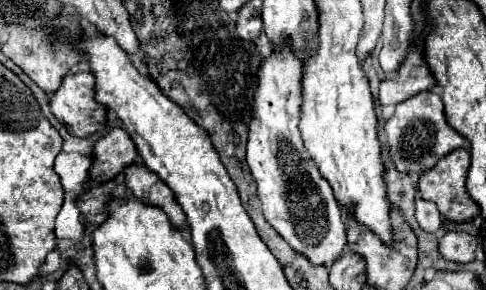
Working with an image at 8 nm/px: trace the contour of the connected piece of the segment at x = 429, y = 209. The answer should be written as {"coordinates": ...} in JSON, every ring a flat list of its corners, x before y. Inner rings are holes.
{"coordinates":[[418,199,418,201,414,201,414,209,416,209,416,221,420,223,422,229,426,229,430,233,436,233,440,229,442,219,440,219,438,207,434,203]]}

